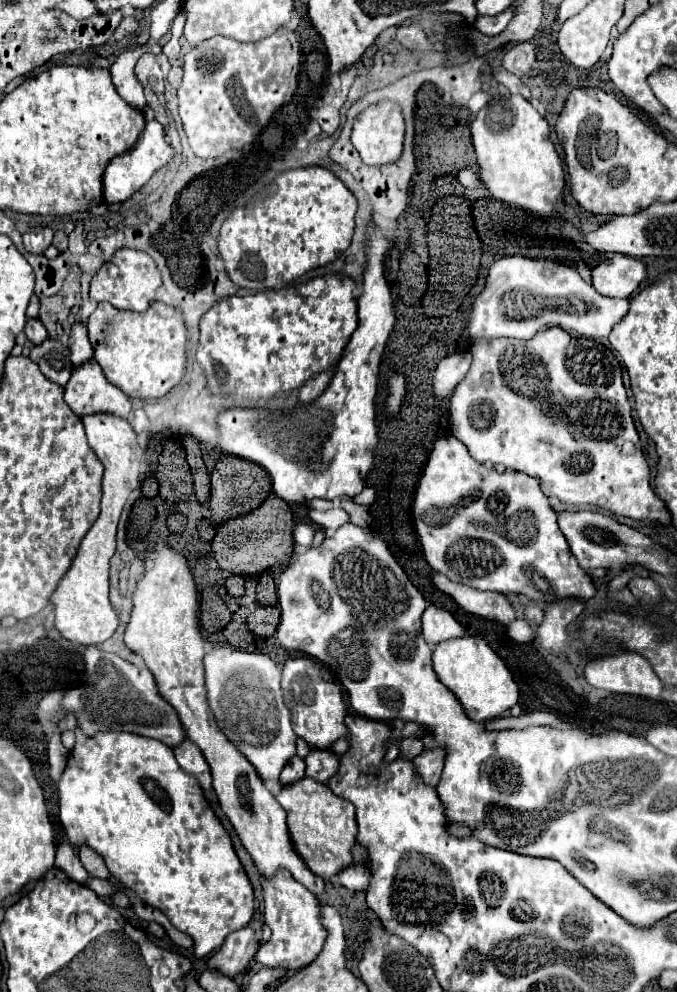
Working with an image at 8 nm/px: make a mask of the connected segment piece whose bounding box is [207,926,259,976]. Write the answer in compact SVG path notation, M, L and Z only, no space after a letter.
M251 926L239 928L227 936L223 946L207 960L209 968L217 968L225 976L235 976L239 970L251 962L259 948L259 942L255 940L255 930Z

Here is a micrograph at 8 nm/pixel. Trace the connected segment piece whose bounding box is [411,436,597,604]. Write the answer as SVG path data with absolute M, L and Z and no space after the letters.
M455 436L439 438L433 444L417 482L411 516L425 560L435 572L451 580L459 580L477 590L525 596L539 604L549 604L563 596L581 596L589 600L597 594L593 578L577 564L565 536L559 532L557 514L541 492L539 482L521 472L497 472L495 468L479 464Z

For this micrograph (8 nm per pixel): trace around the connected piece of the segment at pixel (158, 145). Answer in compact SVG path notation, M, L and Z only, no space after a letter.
M153 120L153 122L147 122L141 136L137 138L135 146L131 148L131 152L125 152L125 154L119 154L115 156L115 160L111 160L111 164L107 164L109 168L105 170L103 174L103 194L105 194L105 200L108 204L122 203L135 194L145 182L149 182L149 178L161 168L165 166L169 160L173 158L173 148L165 142L165 130L163 126Z

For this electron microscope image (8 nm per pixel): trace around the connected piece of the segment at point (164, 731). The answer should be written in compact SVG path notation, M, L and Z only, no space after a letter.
M95 646L85 648L83 660L85 682L79 688L69 688L61 702L61 712L75 714L77 728L83 726L83 734L93 736L97 732L123 730L163 740L163 744L171 748L185 740L185 732L175 716L175 710L159 696L159 692L155 692L155 680L147 668L137 668L115 654L101 652Z

